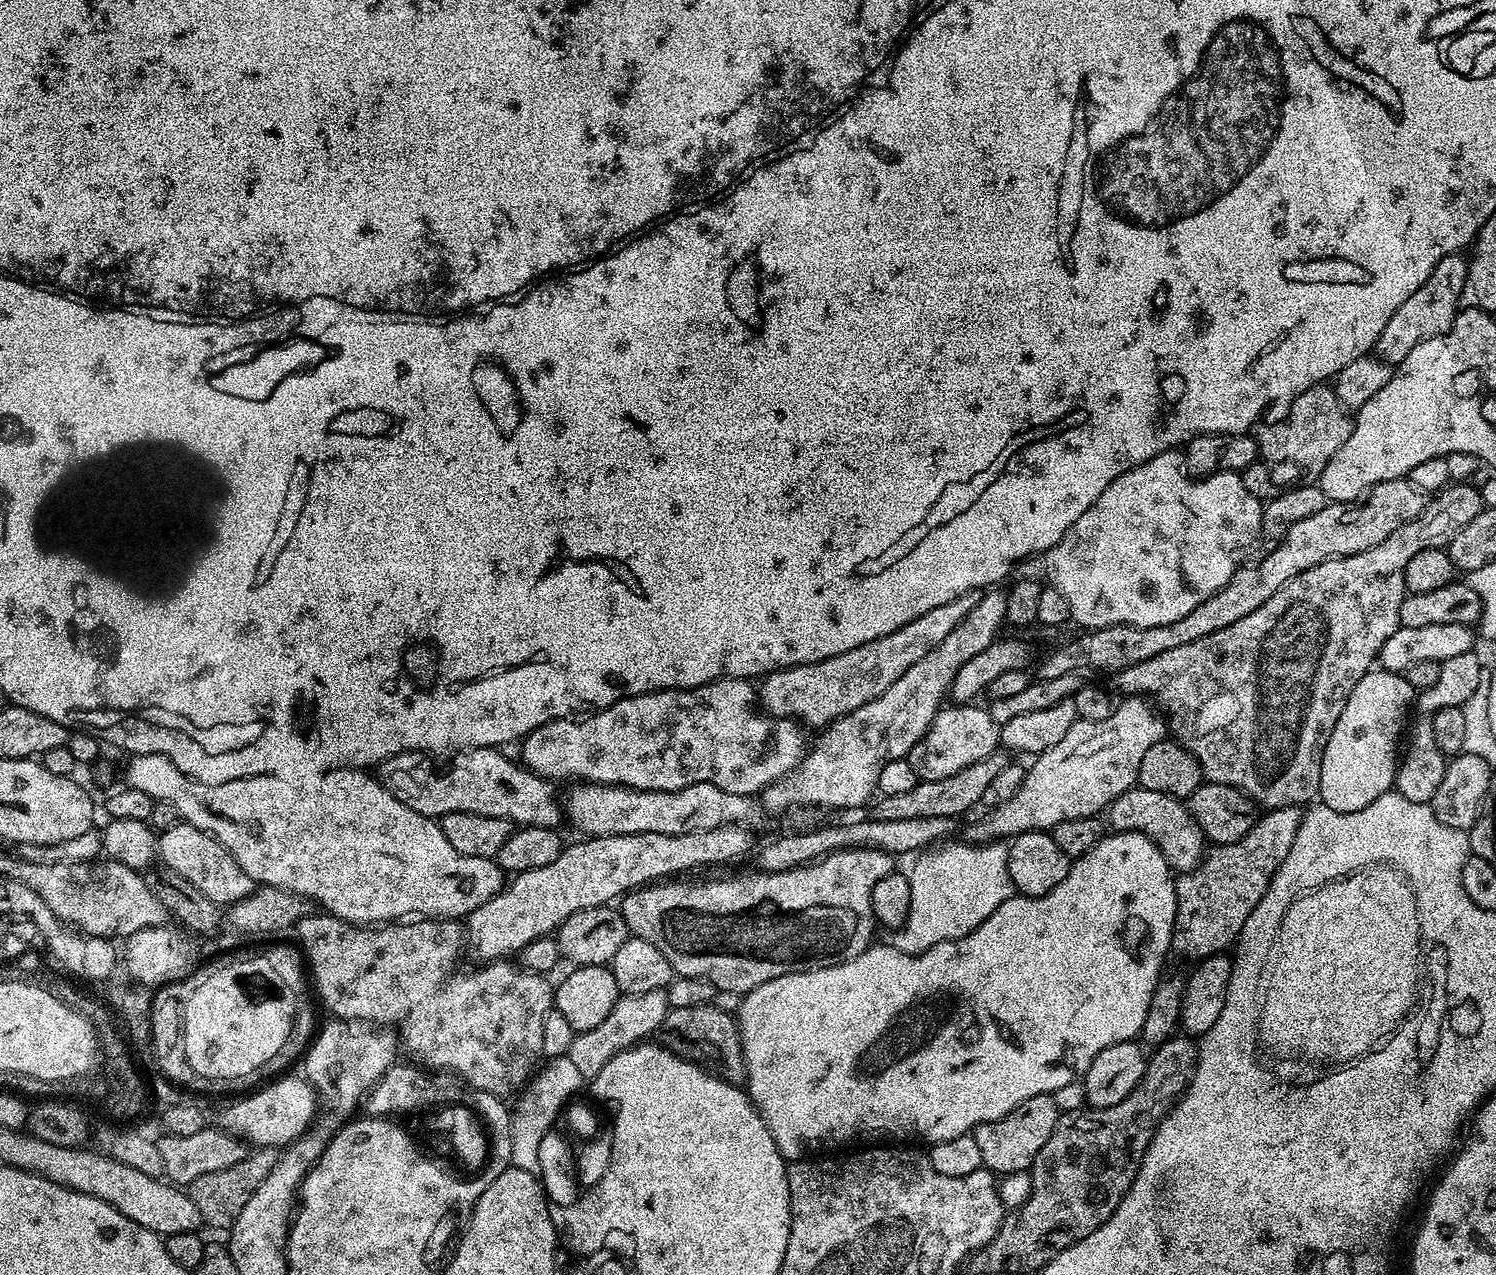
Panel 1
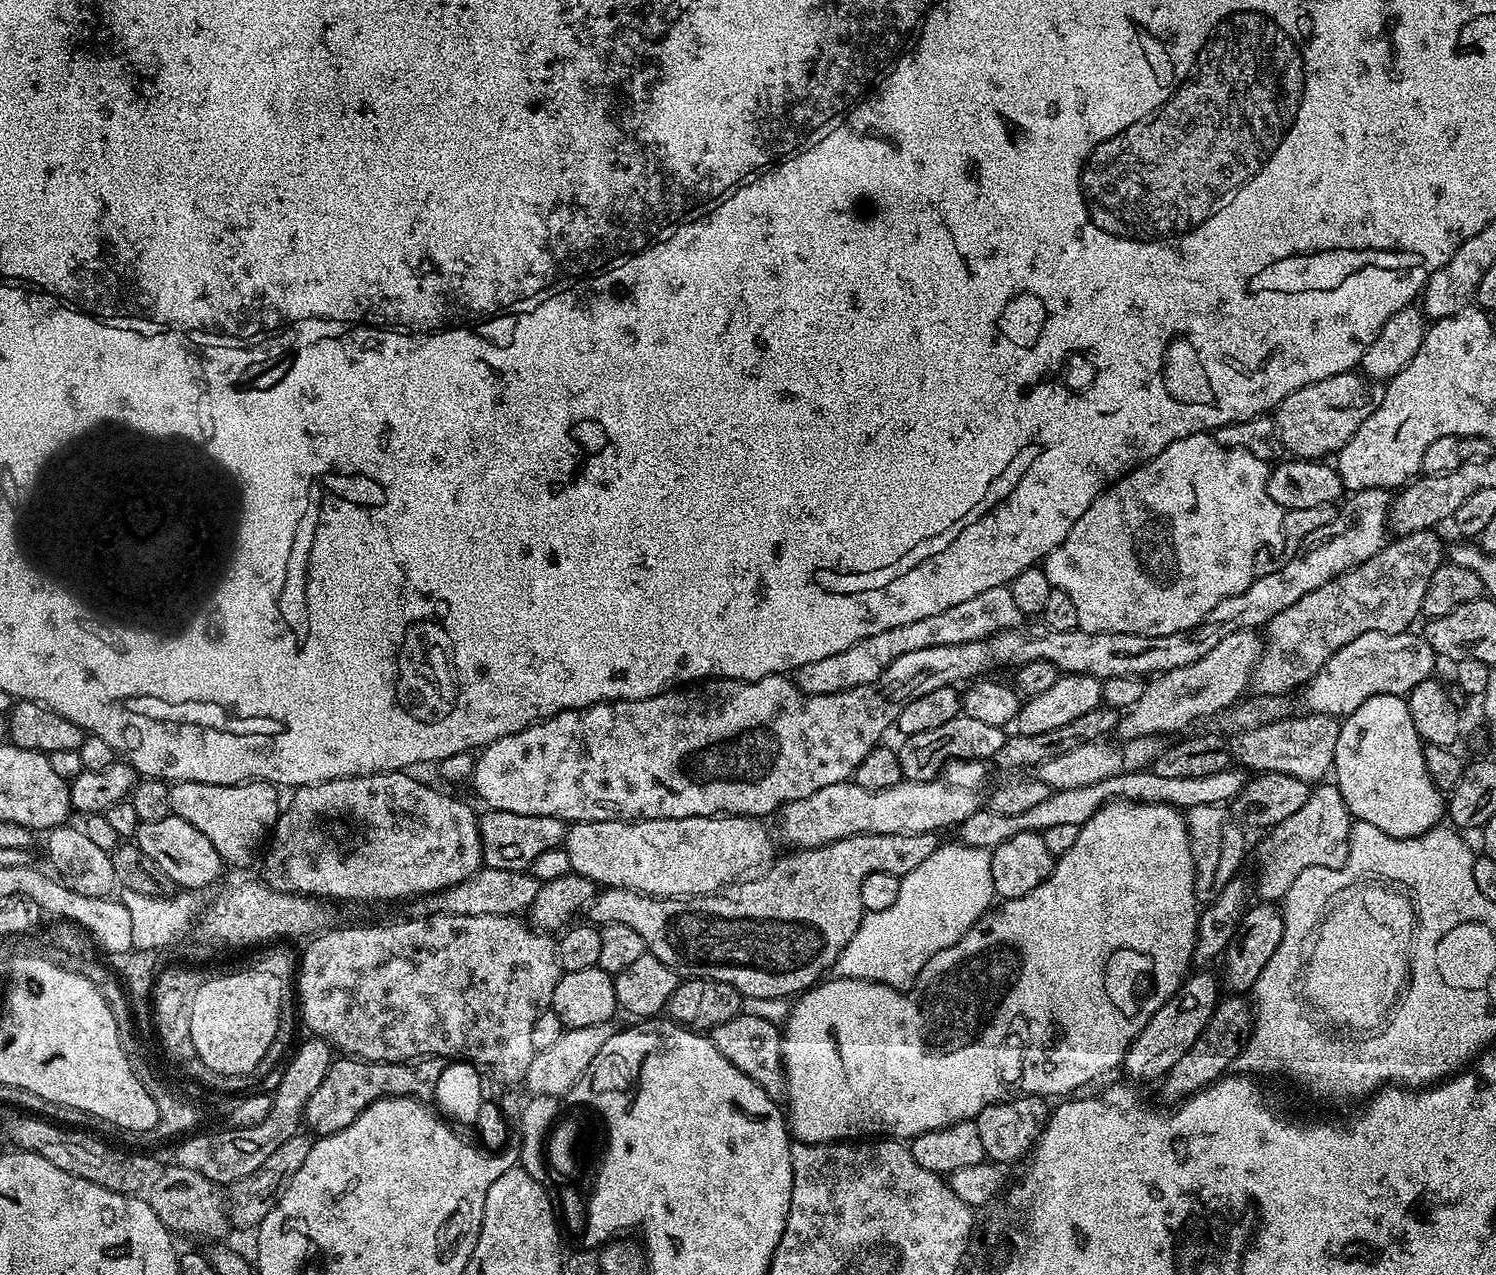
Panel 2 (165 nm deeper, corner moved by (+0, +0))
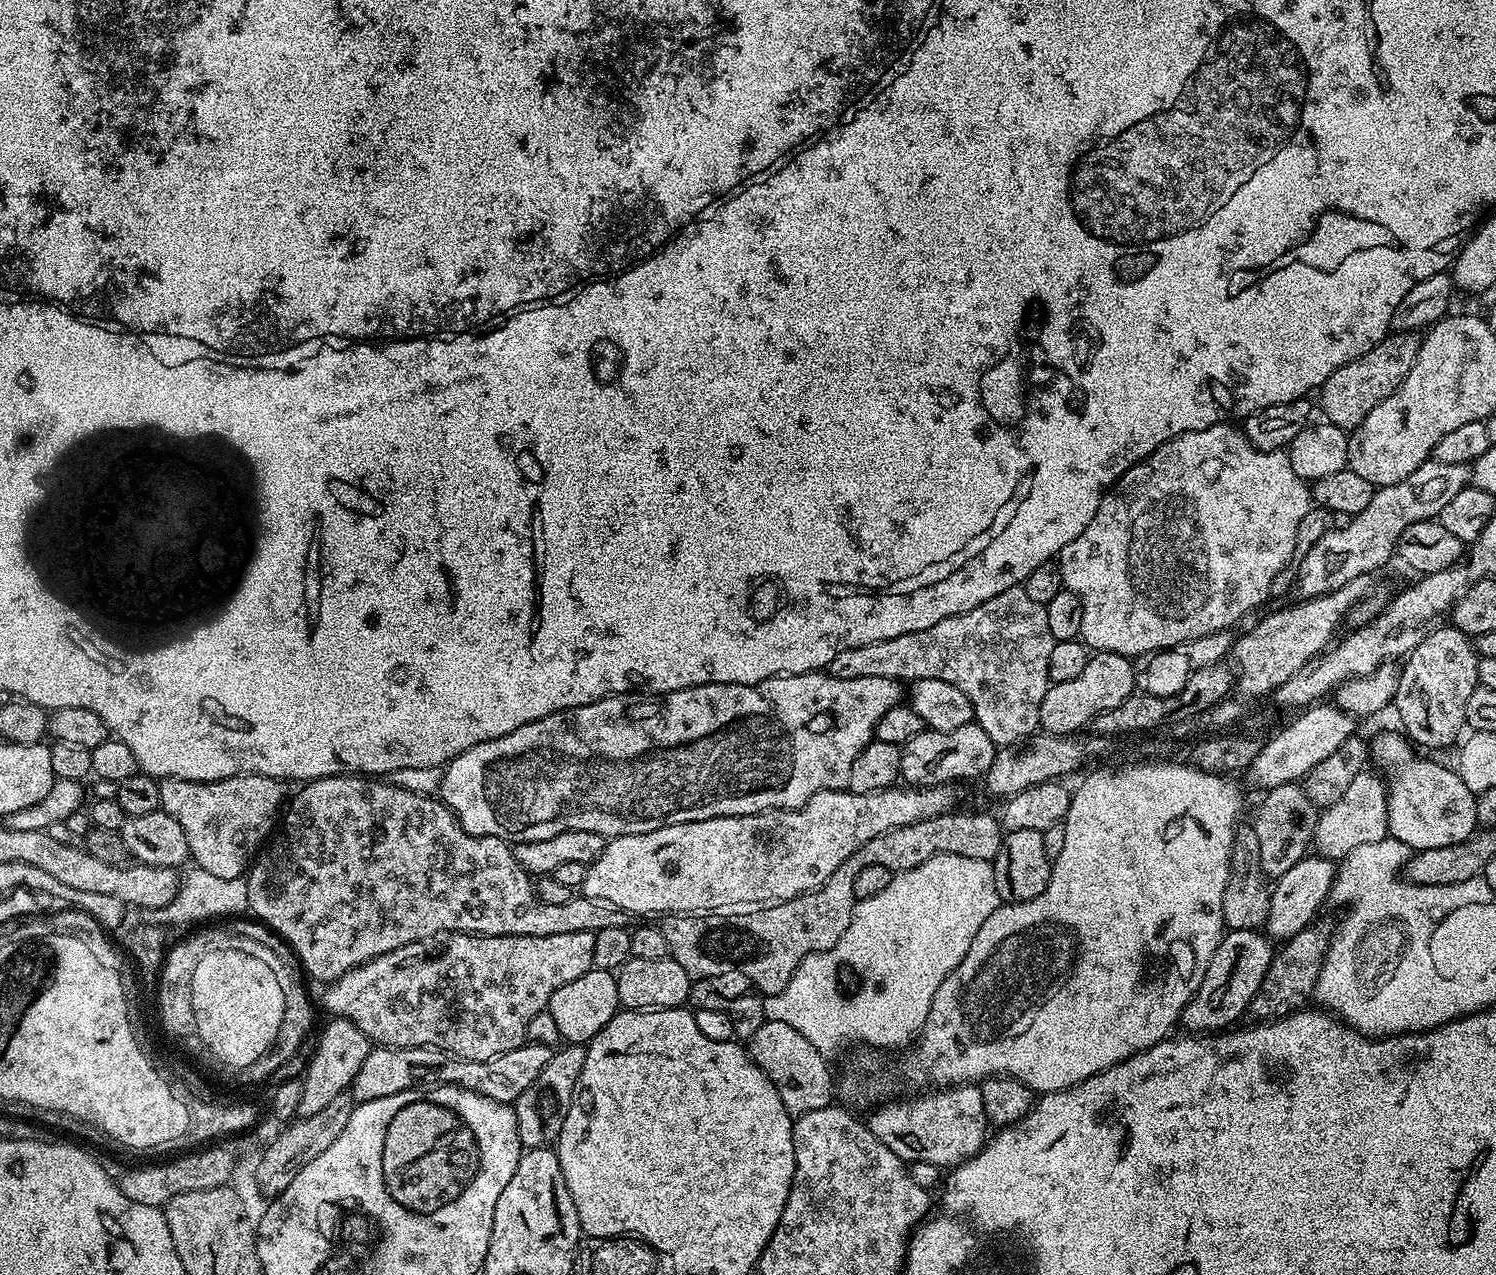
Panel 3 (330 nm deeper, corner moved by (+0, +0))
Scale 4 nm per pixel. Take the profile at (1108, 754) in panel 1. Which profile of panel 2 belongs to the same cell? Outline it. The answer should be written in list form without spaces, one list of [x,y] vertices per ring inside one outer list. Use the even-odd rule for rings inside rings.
[[[1238,630],[1222,638],[1222,642],[1206,654],[1206,658],[1198,658],[1198,662],[1190,666],[1178,666],[1178,670],[1170,670],[1151,679],[1142,698],[1138,698],[1135,706],[1123,713],[1118,725],[1119,735],[1122,734],[1124,740],[1139,736],[1167,738],[1171,732],[1190,727],[1195,720],[1204,720],[1219,712],[1220,715],[1227,713],[1252,684],[1252,674],[1256,671],[1262,651],[1261,637],[1256,636],[1259,635],[1255,631]]]

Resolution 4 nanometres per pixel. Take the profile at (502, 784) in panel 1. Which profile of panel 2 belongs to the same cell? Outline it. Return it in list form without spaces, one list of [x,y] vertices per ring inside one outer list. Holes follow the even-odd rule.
[[[727,814],[670,818],[669,820],[582,822],[572,824],[567,829],[563,847],[570,858],[572,872],[592,881],[596,886],[632,888],[635,892],[641,892],[643,896],[661,898],[711,896],[727,889],[724,888],[727,884],[735,885],[741,878],[755,873],[757,869],[767,865],[773,859],[772,836],[764,823],[765,821],[760,818]]]

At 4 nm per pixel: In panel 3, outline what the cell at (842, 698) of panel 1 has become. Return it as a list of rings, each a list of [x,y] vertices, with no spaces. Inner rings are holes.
[[[1017,586],[1010,590],[1002,590],[1002,594],[994,594],[994,598],[990,598],[990,602],[982,602],[982,606],[974,606],[974,610],[966,610],[966,614],[958,614],[954,618],[942,618],[942,622],[934,622],[934,626],[930,626],[926,630],[918,630],[914,634],[902,634],[898,638],[870,642],[866,646],[854,646],[850,650],[842,650],[838,654],[834,654],[834,662],[828,664],[826,671],[829,676],[834,678],[890,678],[901,682],[915,682],[922,678],[942,678],[942,682],[950,682],[950,686],[958,686],[958,690],[962,690],[962,694],[966,694],[966,698],[970,698],[976,715],[975,723],[980,724],[982,730],[986,730],[986,734],[990,734],[990,738],[997,746],[1003,746],[1025,740],[1040,728],[1042,698],[1046,698],[1046,690],[1050,683],[1048,679],[1050,650],[1054,650],[1056,641],[1050,634],[1050,622],[1046,619],[1044,605],[1033,602],[1026,595],[1024,587]]]

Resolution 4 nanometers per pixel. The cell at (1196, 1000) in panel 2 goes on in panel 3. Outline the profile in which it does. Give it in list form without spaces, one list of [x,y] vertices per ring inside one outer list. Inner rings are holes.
[[[1229,931],[1220,939],[1218,950],[1214,950],[1214,958],[1210,958],[1210,966],[1206,966],[1202,986],[1198,986],[1184,1007],[1179,1023],[1185,1024],[1188,1027],[1185,1029],[1192,1034],[1216,1034],[1231,1029],[1237,1023],[1235,1020],[1248,1012],[1254,994],[1258,994],[1266,978],[1273,955],[1273,941],[1263,931]]]

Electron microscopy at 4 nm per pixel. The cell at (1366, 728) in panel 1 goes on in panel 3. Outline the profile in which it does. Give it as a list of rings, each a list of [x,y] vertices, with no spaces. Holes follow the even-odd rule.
[[[1399,731],[1396,732],[1380,732],[1370,740],[1371,759],[1373,761],[1381,760],[1388,767],[1389,774],[1392,775],[1392,781],[1389,779],[1386,784],[1389,837],[1402,842],[1409,850],[1434,850],[1469,840],[1478,828],[1477,793],[1467,788],[1460,772],[1452,768],[1451,770],[1443,768],[1442,765],[1435,764],[1432,760],[1412,760],[1413,745]]]

